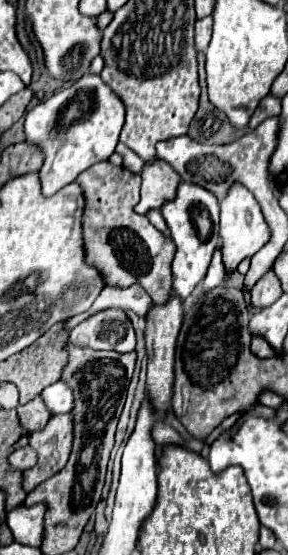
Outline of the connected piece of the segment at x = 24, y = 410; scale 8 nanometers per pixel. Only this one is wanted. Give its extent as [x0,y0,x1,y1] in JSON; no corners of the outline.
[18,399,52,433]

